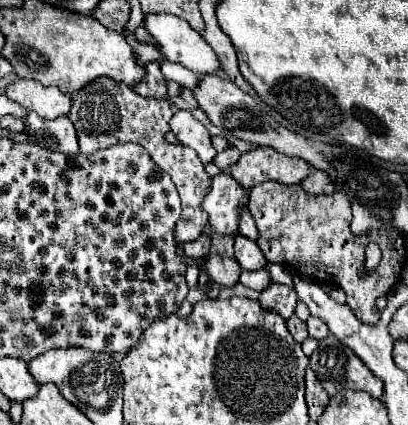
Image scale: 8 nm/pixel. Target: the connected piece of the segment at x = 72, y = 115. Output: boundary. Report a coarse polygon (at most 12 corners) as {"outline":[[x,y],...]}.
{"outline":[[111,77],[73,93],[79,153],[137,143],[181,197],[177,243],[195,241],[211,177],[165,141],[167,99]]}

